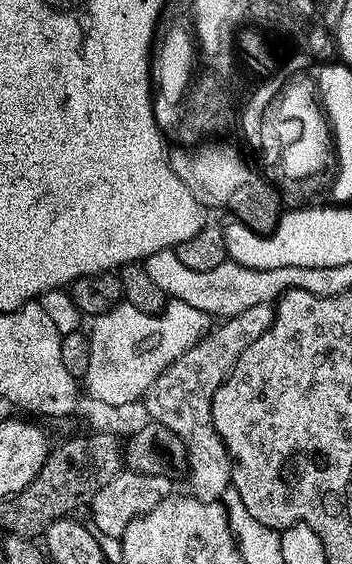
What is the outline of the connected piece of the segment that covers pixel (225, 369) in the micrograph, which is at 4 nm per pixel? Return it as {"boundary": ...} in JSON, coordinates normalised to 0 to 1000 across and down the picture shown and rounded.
{"boundary":[[[773,539],[710,543],[688,557],[665,557],[594,585],[560,610],[537,613],[500,640],[420,686],[403,711],[426,730],[438,752],[472,755],[517,784],[534,801],[531,871],[565,887],[625,887],[659,855],[659,816],[648,810],[642,791],[602,746],[602,707],[676,642],[688,621],[710,606],[733,606],[756,585],[767,585],[778,566]]]}

